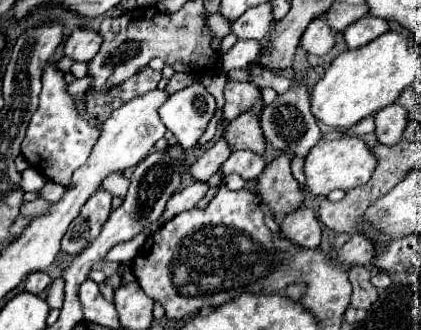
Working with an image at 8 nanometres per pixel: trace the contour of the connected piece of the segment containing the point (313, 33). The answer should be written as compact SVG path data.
M317 17L305 29L301 37L301 47L313 55L327 55L335 45L335 39L337 39L337 31L333 31L323 17Z

